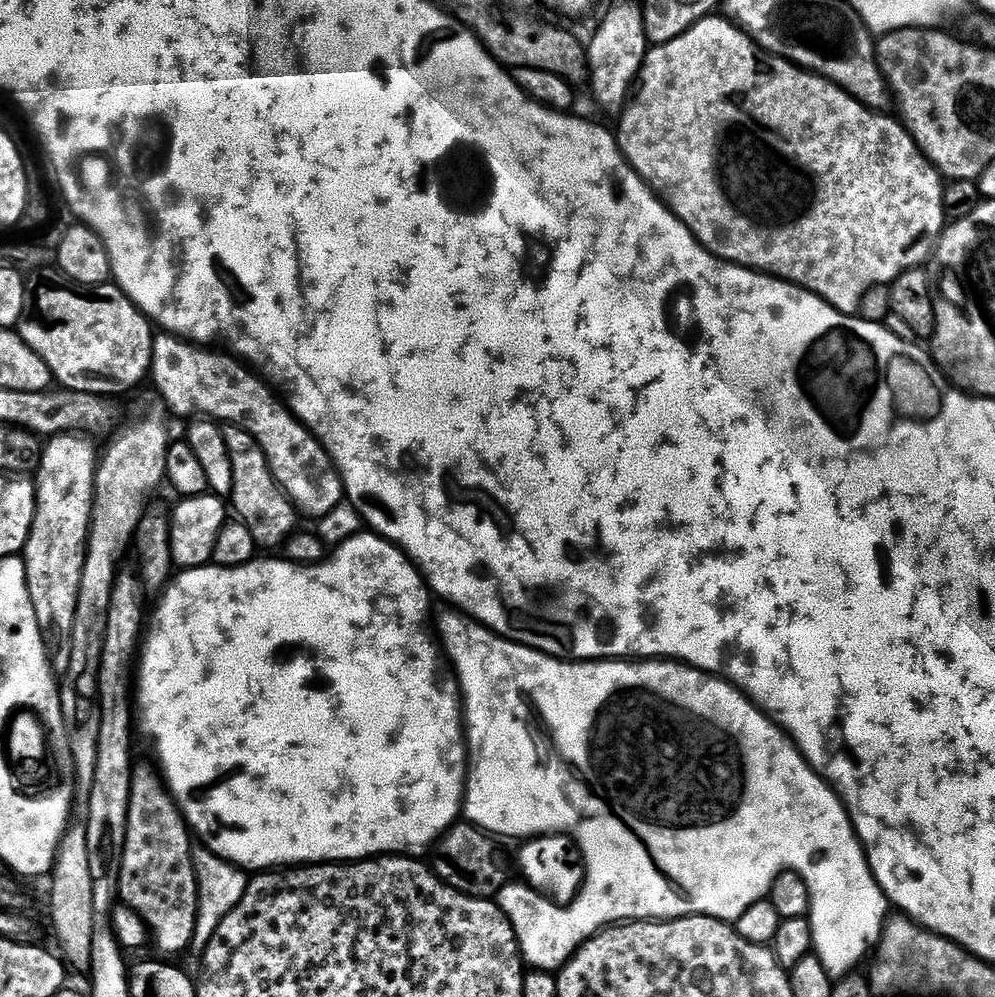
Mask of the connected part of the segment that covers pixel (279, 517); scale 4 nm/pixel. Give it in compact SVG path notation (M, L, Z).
M228 426L223 429L224 441L227 446L227 467L232 474L232 490L230 508L237 512L239 523L254 534L254 542L261 548L276 548L297 531L297 511L291 500L284 494L283 488L276 483L264 456L259 442L239 426Z

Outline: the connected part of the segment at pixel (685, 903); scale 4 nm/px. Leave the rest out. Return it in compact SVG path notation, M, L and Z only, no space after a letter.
M483 626L475 629L477 632L448 632L442 640L442 648L446 653L447 659L456 663L454 667L455 675L462 689L462 712L466 717L466 743L468 745L468 779L464 790L464 802L462 805L463 815L467 823L479 826L484 830L497 828L500 834L507 834L510 830L571 830L576 836L580 836L580 844L586 846L586 859L588 859L588 877L581 887L580 893L584 896L584 904L572 906L572 912L562 910L561 914L566 914L568 920L574 918L584 918L584 922L593 928L595 932L601 931L605 926L615 926L621 922L656 922L661 918L664 920L678 920L682 916L712 916L716 920L725 922L735 922L748 907L754 906L760 900L767 897L768 891L772 888L774 878L778 878L780 872L799 872L803 880L808 882L808 903L810 905L810 923L812 926L812 946L814 954L820 960L825 971L832 978L849 975L852 968L864 955L869 955L870 945L879 937L883 931L884 917L886 908L890 906L890 901L884 895L880 884L874 878L872 868L868 864L868 856L864 852L864 846L852 826L852 817L849 816L844 801L837 793L833 792L826 783L823 776L813 770L808 761L800 755L800 749L793 744L791 739L765 713L761 712L744 694L738 691L727 679L713 678L707 671L697 670L689 665L679 662L565 662L556 659L555 656L548 656L544 652L538 652L534 648L525 648L523 644L514 644L511 640L503 640L489 628Z

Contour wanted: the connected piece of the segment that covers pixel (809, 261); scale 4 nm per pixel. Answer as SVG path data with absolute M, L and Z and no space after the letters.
M713 14L699 20L678 38L649 47L644 66L640 69L638 87L619 117L620 151L645 185L690 229L696 241L719 260L751 268L754 272L763 272L765 276L774 276L777 280L787 280L798 288L806 289L813 297L821 296L819 299L823 303L837 308L839 312L859 313L866 290L879 284L891 285L902 273L921 267L925 263L923 260L933 255L946 227L945 181L899 119L891 120L884 116L888 114L867 108L849 92L844 92L837 84L817 76L815 72L806 72L789 60L768 55L752 41L747 32L737 28L731 20L719 20L718 17Z

